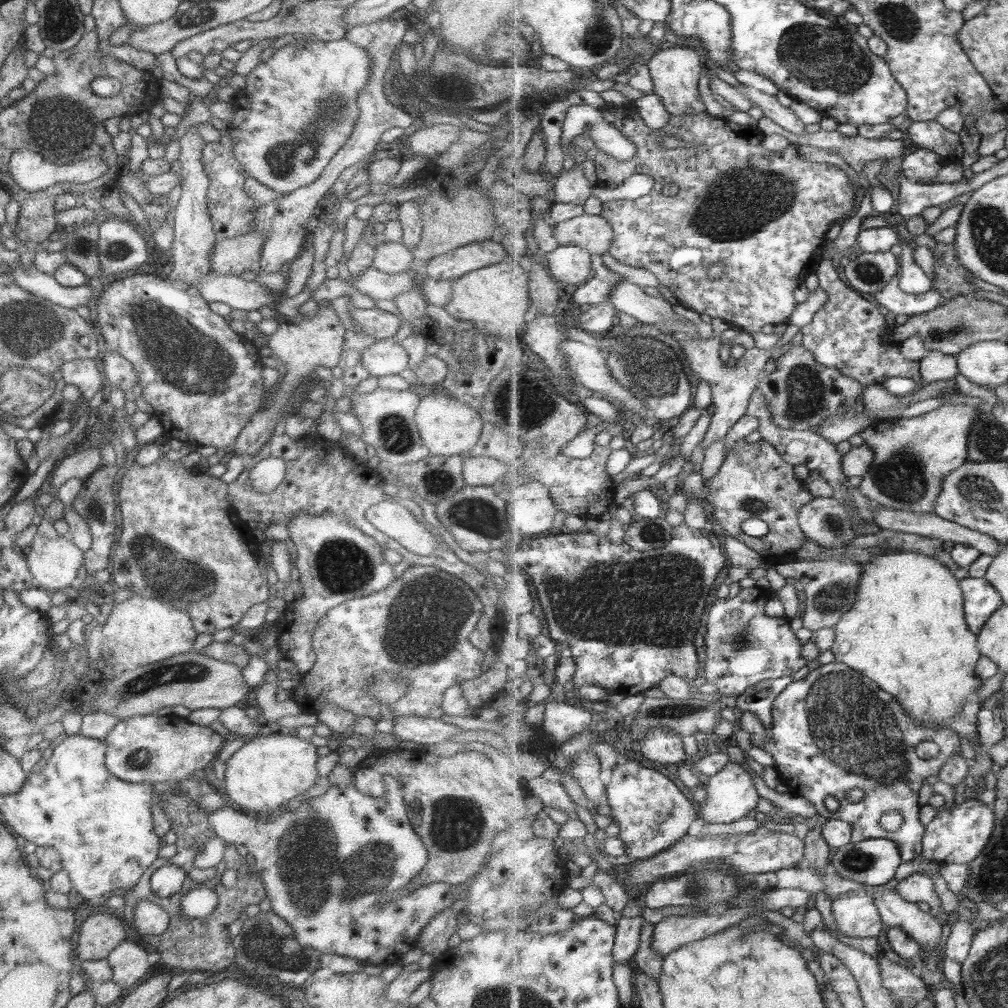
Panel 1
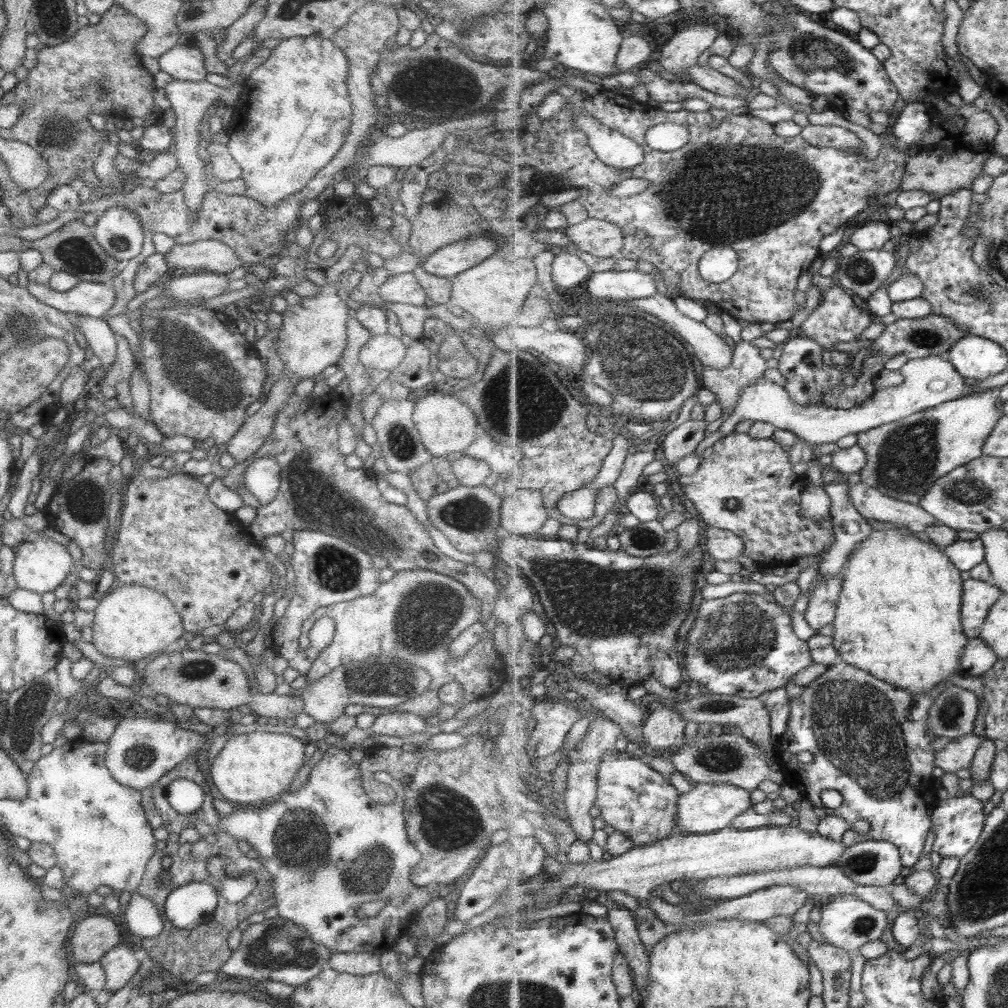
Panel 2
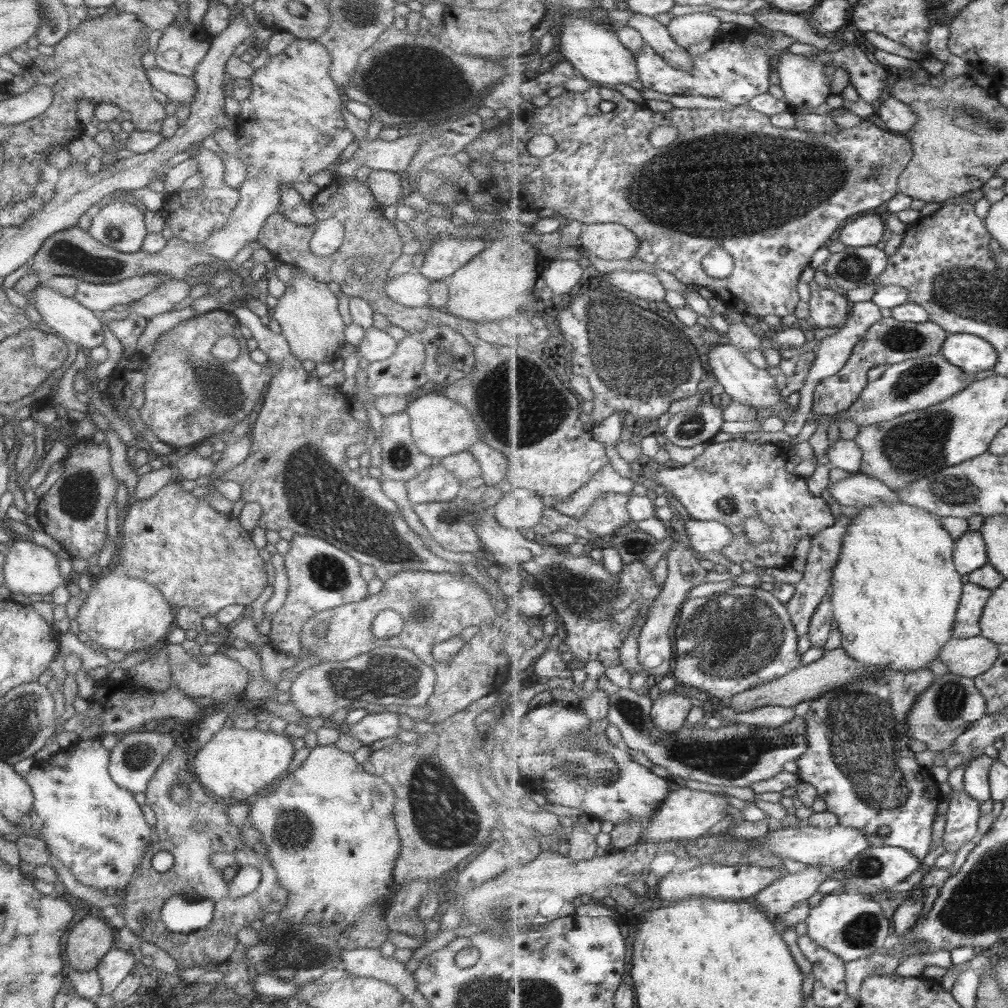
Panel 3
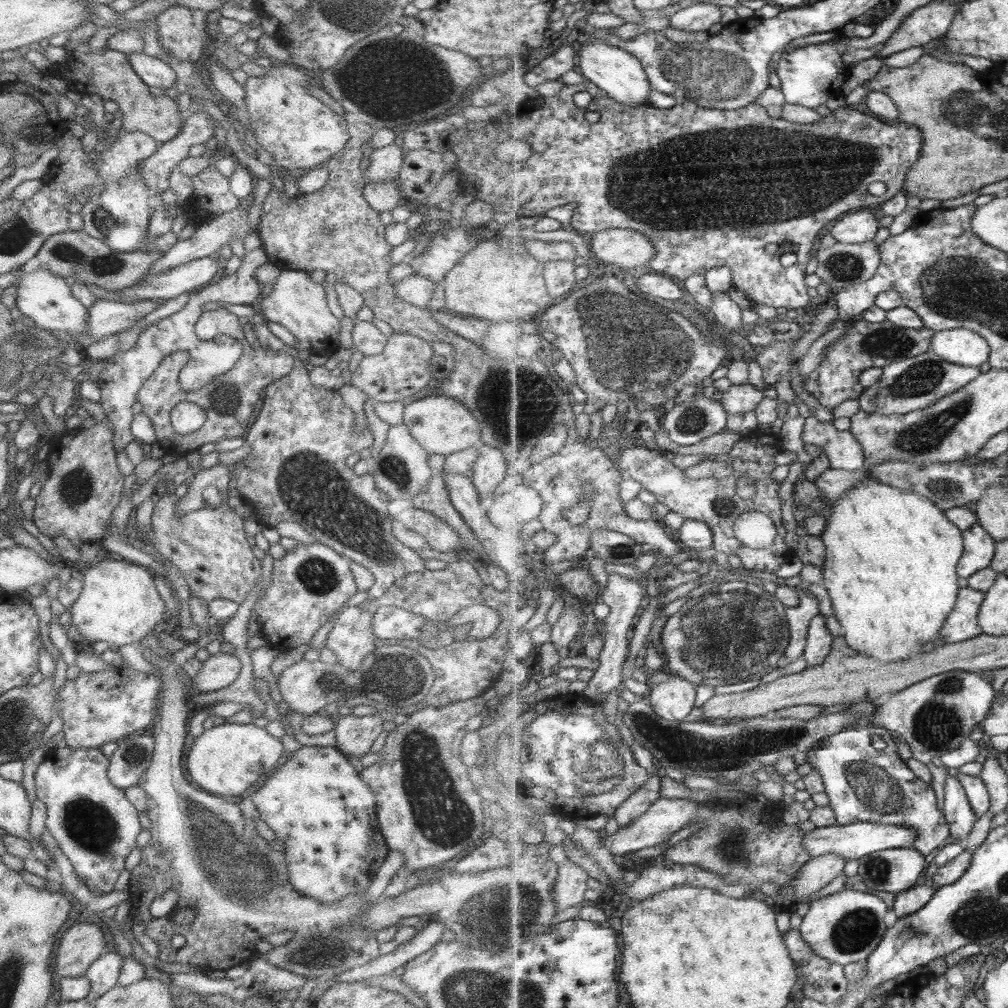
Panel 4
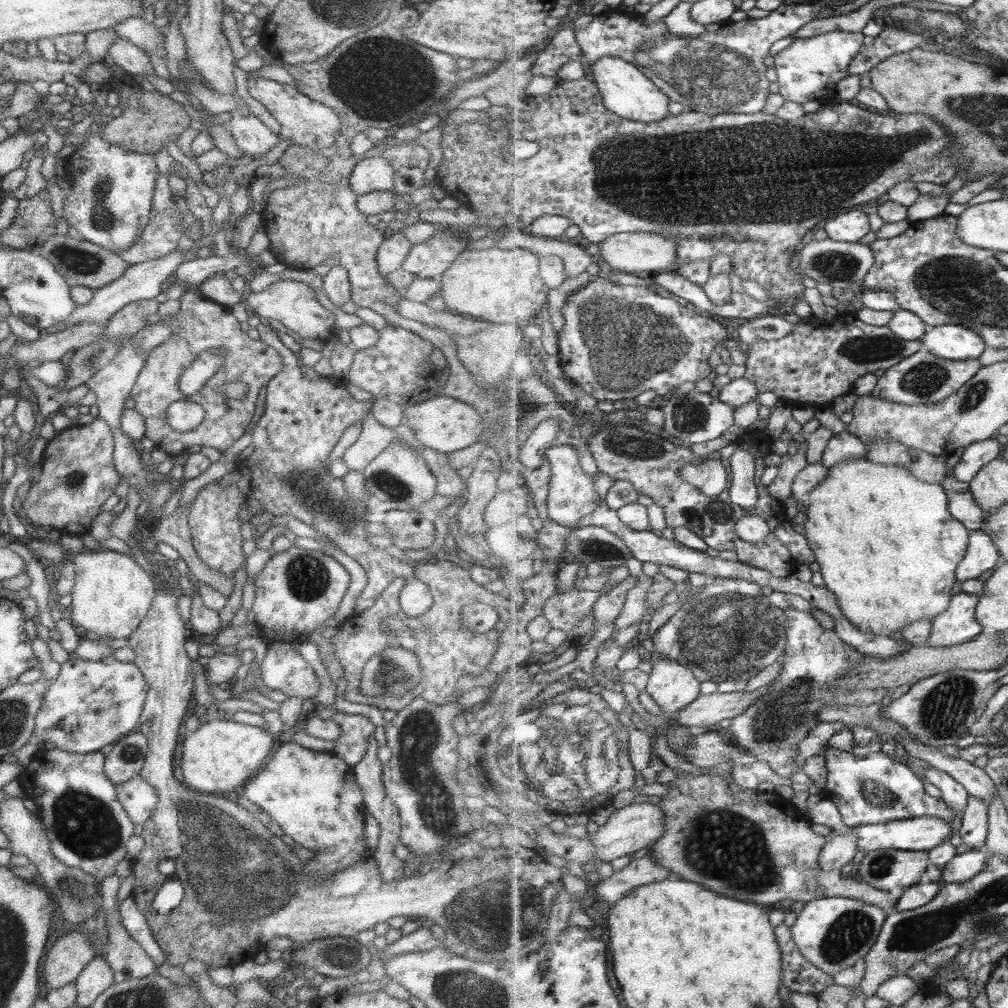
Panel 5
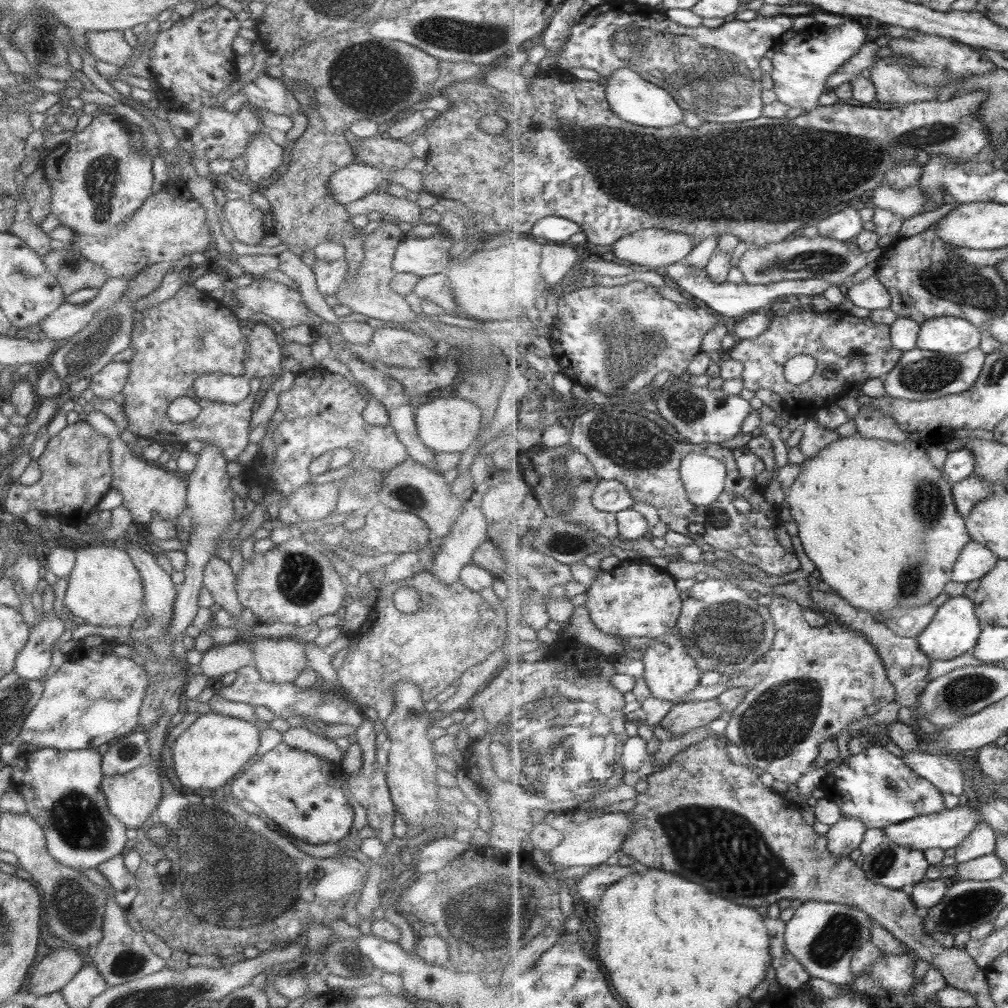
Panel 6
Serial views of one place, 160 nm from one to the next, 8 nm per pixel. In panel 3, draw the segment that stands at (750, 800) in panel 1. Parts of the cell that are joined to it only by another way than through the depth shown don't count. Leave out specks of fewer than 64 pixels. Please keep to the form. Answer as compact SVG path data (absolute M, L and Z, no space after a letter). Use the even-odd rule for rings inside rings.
M680 788L672 791L666 798L663 806L656 812L650 822L647 822L646 836L647 842L643 839L636 843L658 843L665 841L693 840L703 837L715 824L723 822L727 816L727 810L731 804L727 802L727 797L721 793L693 790L691 788Z

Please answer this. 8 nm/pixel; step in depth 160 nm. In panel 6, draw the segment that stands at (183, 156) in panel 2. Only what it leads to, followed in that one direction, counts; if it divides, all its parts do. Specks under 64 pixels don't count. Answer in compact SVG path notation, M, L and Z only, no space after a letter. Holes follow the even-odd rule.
M113 30L100 31L83 35L88 46L87 52L95 57L95 60L121 67L129 60L132 47L123 39L122 32Z

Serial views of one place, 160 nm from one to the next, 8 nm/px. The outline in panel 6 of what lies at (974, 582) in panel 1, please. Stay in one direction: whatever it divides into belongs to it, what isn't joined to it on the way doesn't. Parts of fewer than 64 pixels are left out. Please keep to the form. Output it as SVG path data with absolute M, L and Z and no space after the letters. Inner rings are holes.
M949 597L934 616L934 621L918 636L920 647L931 658L939 660L951 660L957 658L978 645L982 634L982 619L978 617L974 599L970 597Z

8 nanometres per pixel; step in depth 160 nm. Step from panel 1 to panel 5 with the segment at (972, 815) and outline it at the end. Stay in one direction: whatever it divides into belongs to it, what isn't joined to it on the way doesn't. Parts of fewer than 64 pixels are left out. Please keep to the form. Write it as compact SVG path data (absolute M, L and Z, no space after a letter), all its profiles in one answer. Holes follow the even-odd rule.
M935 767L924 769L926 779L941 790L941 799L955 811L956 816L960 817L967 808L970 795L966 786L950 774L943 772Z

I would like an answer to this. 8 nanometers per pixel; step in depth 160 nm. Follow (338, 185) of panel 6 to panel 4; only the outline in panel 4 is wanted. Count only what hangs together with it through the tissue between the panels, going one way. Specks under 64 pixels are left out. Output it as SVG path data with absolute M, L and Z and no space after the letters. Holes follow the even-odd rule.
M397 142L372 149L369 156L366 157L369 165L365 169L365 173L362 173L364 182L393 181L400 171L404 153L405 151Z

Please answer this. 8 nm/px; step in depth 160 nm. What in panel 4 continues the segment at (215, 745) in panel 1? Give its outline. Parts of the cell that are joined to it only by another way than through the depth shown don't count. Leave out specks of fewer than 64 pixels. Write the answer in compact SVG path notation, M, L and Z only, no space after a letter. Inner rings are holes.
M143 732L122 736L115 742L117 747L108 757L106 777L117 788L135 786L149 766L154 748L153 737Z

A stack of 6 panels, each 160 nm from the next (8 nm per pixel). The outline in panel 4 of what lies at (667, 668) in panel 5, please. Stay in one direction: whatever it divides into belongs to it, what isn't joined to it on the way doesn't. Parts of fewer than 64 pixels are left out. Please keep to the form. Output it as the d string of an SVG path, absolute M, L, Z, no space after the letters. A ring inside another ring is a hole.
M670 673L666 681L650 685L645 697L659 717L683 722L695 709L696 688L695 683Z

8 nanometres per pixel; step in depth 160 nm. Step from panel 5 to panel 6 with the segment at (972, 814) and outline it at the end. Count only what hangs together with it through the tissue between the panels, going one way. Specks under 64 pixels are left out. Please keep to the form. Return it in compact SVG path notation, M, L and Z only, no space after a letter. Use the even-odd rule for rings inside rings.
M985 821L979 823L966 840L956 848L956 864L996 852L998 832Z

